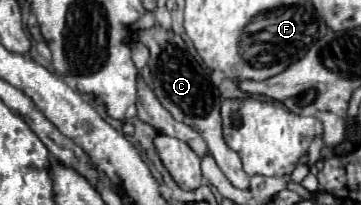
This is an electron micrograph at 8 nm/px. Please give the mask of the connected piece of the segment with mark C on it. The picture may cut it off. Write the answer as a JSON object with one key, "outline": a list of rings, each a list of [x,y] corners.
{"outline":[[[154,25],[152,29],[140,31],[138,41],[144,43],[150,49],[150,69],[152,69],[152,89],[162,103],[164,109],[170,111],[170,115],[176,121],[182,121],[186,125],[192,125],[202,139],[208,145],[208,151],[214,155],[216,165],[222,169],[226,179],[238,187],[238,189],[248,189],[250,187],[250,177],[242,169],[242,161],[238,153],[234,153],[222,137],[222,119],[220,119],[220,93],[212,89],[210,83],[210,73],[208,69],[202,69],[196,59],[188,53],[184,41],[180,35],[174,31],[166,31],[160,25]]]}

